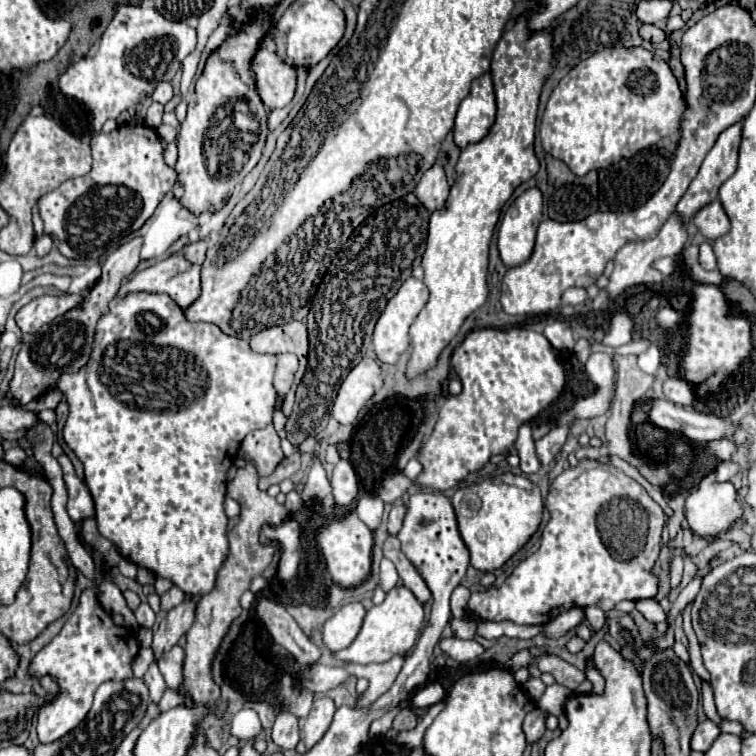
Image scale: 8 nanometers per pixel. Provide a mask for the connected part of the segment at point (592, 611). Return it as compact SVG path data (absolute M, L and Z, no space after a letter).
M585 607L583 611L585 611L585 617L587 617L589 625L591 625L595 631L599 631L601 627L605 626L606 613L603 609L600 607Z

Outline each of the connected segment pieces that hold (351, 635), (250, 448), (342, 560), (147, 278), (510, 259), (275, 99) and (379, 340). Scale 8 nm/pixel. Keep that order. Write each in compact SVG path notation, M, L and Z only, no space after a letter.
M359 601L347 603L323 627L323 641L331 651L341 651L353 643L365 619L365 607Z
M273 425L249 433L241 443L241 451L253 461L261 475L271 475L285 457L281 451L281 439Z
M349 513L347 517L333 521L329 525L325 525L319 535L317 535L317 547L323 553L325 561L327 561L327 569L333 575L333 579L343 585L343 587L355 587L359 583L363 583L369 577L371 571L371 547L373 547L373 533L371 529L359 521L359 517L353 513Z
M181 255L169 257L145 271L133 273L131 279L127 279L121 285L119 293L133 293L133 291L167 293L181 309L187 309L201 295L199 267L185 263Z
M527 189L503 215L497 243L505 267L517 267L533 255L535 233L541 223L541 205L541 191Z
M263 47L257 51L257 55L253 59L253 71L257 75L257 89L259 89L261 101L265 103L265 107L269 111L277 109L277 107L285 107L291 103L295 89L297 89L297 71L293 65L287 65L275 51Z
M409 277L401 289L395 293L395 297L387 303L385 311L381 313L377 325L375 325L375 331L373 331L373 347L375 347L375 353L377 353L377 359L381 363L389 363L389 365L395 365L401 357L401 353L405 353L405 349L409 347L411 343L411 337L409 337L409 327L413 325L415 317L419 315L419 311L425 307L429 299L429 289L425 287L423 281L415 279L415 277Z

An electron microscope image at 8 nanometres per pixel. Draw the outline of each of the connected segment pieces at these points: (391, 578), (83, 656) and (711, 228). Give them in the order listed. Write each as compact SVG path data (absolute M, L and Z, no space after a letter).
M387 557L381 559L381 587L383 591L389 591L397 585L399 581L399 575L397 575L397 569L393 565L393 561L389 561Z
M83 591L79 607L63 625L61 633L53 637L33 659L31 673L37 677L55 675L59 681L59 699L39 711L37 735L41 743L53 743L73 731L89 713L95 691L105 681L125 681L133 677L131 663L139 651L133 631L117 627L111 615L103 611L93 591Z
M715 199L709 205L705 205L703 209L699 209L693 215L693 223L711 241L717 239L717 237L721 237L721 235L725 235L729 231L729 219L727 219L727 215L725 215L723 205L721 205L719 199Z

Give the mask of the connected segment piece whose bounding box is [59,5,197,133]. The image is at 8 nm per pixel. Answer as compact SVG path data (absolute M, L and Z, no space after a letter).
M117 5L115 15L100 39L99 51L95 57L83 57L73 63L59 79L59 87L67 97L73 97L89 107L93 115L93 129L99 133L107 119L117 119L121 111L141 103L155 91L159 83L169 83L181 69L183 59L195 51L197 35L187 21L169 21L151 5Z

